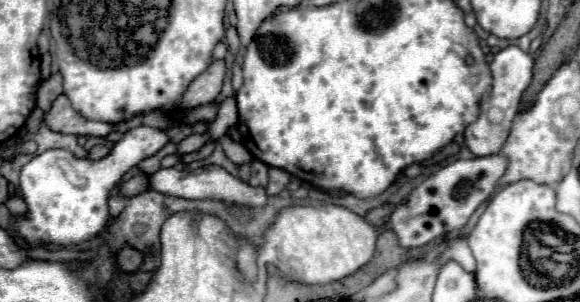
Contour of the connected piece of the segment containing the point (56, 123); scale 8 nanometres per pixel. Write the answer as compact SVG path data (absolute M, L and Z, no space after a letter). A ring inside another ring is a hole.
M60 94L48 112L44 112L44 122L50 130L62 132L62 134L76 134L76 136L108 136L114 132L114 124L100 122L100 120L88 120L80 116L70 100Z

